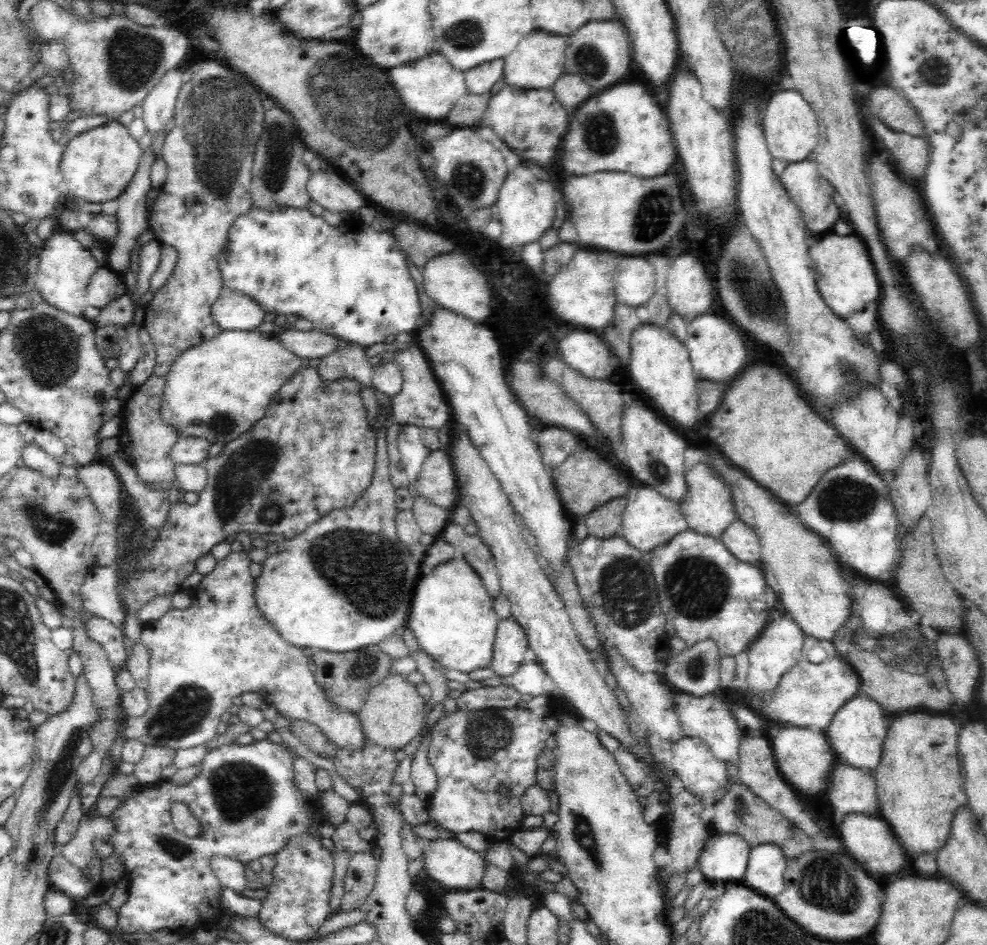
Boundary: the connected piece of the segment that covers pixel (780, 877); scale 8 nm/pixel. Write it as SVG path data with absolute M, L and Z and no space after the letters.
M771 842L751 847L747 871L741 882L756 892L772 898L786 888L784 871L789 859L777 844Z

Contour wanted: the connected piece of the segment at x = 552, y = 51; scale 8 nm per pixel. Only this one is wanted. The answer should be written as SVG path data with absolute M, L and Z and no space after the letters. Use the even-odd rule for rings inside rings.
M540 30L532 31L520 40L512 54L503 58L503 80L510 86L520 86L520 88L551 89L556 80L565 74L566 47L565 35L553 35Z

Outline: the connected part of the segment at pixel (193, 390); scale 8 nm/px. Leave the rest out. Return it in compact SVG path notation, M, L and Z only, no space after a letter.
M223 329L214 338L191 346L172 363L160 408L162 419L184 437L202 437L212 444L234 441L264 418L272 398L301 367L301 360L280 342L276 333Z

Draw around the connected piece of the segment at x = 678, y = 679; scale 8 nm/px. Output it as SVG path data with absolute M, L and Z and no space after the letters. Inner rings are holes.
M713 638L699 640L694 646L687 646L680 654L667 657L664 662L663 673L665 678L672 682L677 692L704 696L710 693L722 692L720 685L721 658L718 645Z

